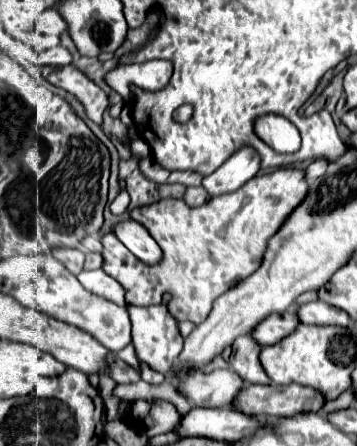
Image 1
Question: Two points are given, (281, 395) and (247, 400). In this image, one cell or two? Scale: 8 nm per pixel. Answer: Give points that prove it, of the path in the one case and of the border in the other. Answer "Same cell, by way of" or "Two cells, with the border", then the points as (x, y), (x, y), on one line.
Same cell, by way of (265, 405)

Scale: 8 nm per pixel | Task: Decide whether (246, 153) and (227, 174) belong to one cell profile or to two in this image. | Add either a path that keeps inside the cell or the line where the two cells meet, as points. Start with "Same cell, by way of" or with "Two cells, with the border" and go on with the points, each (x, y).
Same cell, by way of (235, 164)

